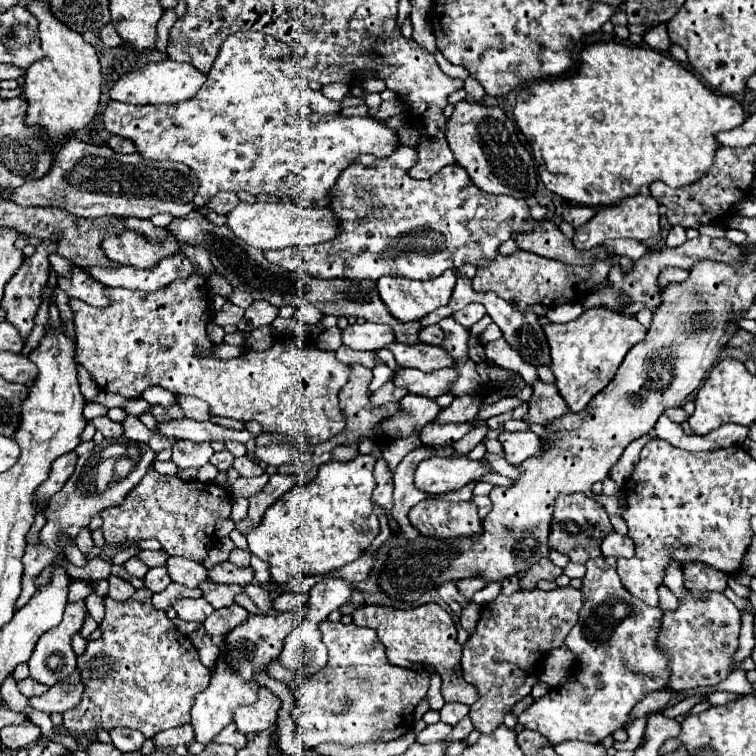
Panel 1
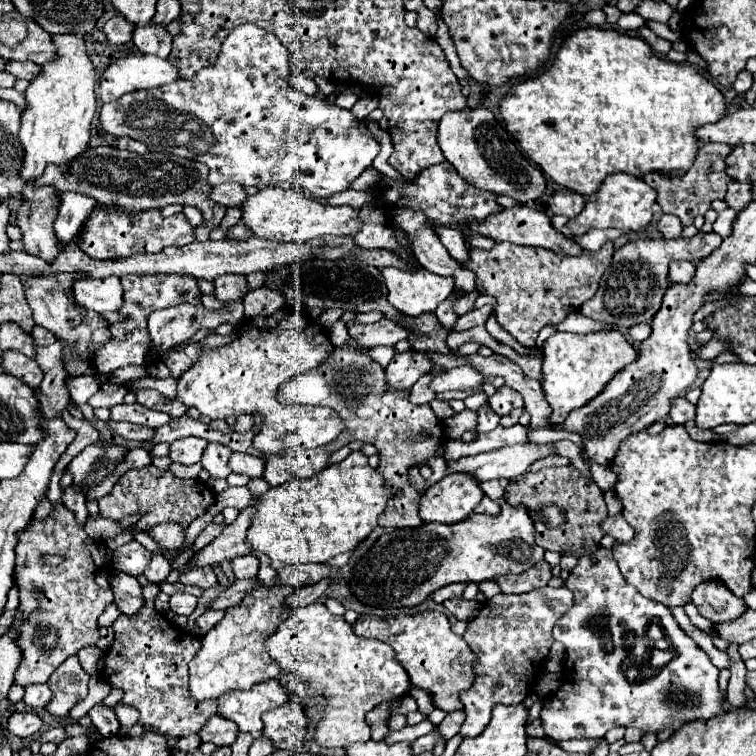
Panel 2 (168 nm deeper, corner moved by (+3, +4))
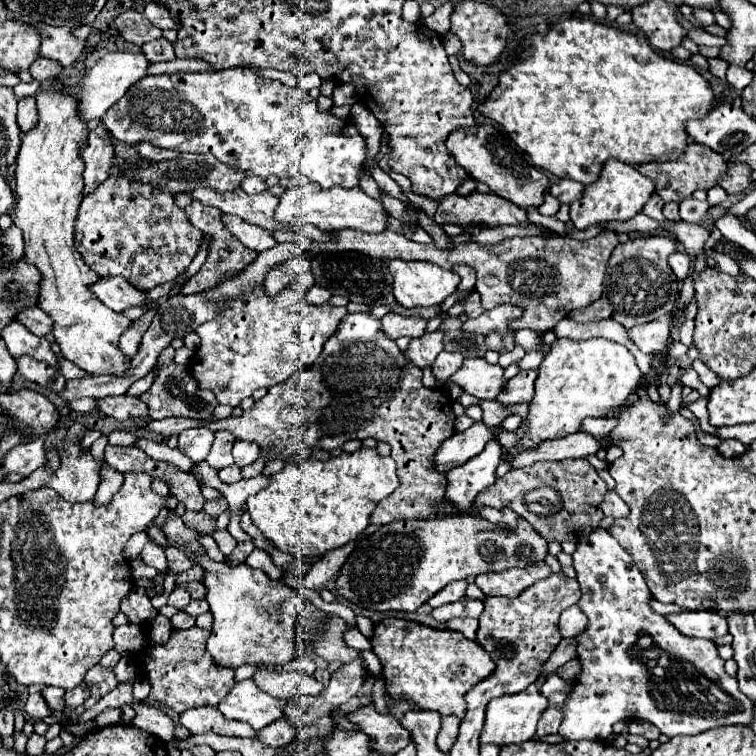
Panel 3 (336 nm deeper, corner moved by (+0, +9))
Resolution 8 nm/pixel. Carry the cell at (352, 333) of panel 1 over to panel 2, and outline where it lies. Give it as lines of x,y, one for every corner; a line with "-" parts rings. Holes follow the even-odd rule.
382,318
376,324
354,324
348,332
362,346
394,346
410,334
406,328
388,318

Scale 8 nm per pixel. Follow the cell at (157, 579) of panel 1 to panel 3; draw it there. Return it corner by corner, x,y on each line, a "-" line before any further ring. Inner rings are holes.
147,543
145,549
143,549
143,553
141,553
141,559
143,559
147,565
155,567
157,571
163,571
163,573
169,571
169,563
167,563
167,555
165,555
165,549
163,549
163,547
149,545
149,543

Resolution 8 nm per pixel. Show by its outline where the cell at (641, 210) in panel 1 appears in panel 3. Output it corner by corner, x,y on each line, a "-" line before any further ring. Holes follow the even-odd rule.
609,159
609,163
605,163
599,179
585,187
585,193
579,201
571,203
571,223
577,229
585,229
589,225
597,225
597,223
611,221
611,219
627,221
631,217
635,217
637,213
641,213
643,205
651,199
653,193
655,193
655,185
651,179
643,177
635,167
629,167
627,163

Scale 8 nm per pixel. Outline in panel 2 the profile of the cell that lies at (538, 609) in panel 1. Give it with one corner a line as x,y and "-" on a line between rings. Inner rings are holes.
544,586
514,596
496,594
482,604
480,614
468,622
468,630
464,634
466,644
476,654
476,678
474,684
460,694
466,712
466,720
460,728
462,738
476,738
482,734
490,722
494,704
518,704
530,694
530,688
536,680
536,670
540,670
554,642
552,628
556,620
566,614
566,610
570,610
570,606
574,606
574,600
566,586

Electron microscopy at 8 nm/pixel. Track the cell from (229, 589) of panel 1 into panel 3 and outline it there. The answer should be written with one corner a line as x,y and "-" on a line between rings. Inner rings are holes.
193,565
189,571
179,573
177,575
177,583
187,583
187,581
203,581
205,579
205,571
199,565

